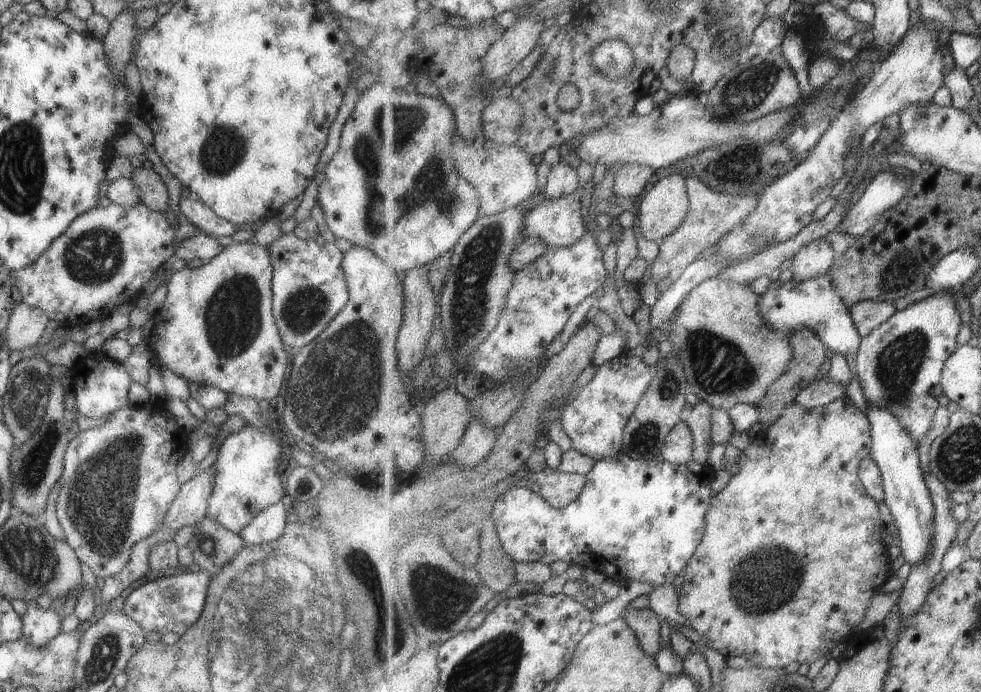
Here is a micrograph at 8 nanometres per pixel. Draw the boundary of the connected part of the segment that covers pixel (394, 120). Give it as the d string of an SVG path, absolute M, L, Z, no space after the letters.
M364 84L351 116L343 124L339 146L324 167L317 192L325 224L335 239L343 238L373 252L387 268L397 267L400 275L453 251L482 215L477 190L455 168L457 124L454 111L444 100L414 92L410 87Z

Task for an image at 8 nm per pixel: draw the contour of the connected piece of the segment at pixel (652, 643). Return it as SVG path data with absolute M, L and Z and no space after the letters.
M650 608L631 609L626 612L623 618L638 638L643 651L651 657L656 657L661 652L663 644L661 640L661 621L653 613L653 610Z

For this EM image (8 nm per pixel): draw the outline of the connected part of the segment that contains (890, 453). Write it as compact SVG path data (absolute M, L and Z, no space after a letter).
M868 405L866 416L872 428L872 458L882 472L886 493L884 503L894 518L892 529L898 533L896 542L912 571L921 564L927 564L927 560L931 560L931 552L935 552L935 504L921 470L918 446L893 412Z

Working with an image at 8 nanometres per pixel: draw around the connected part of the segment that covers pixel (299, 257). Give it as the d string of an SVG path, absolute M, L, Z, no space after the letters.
M284 234L266 246L271 258L272 275L271 302L272 317L278 330L279 338L284 346L301 348L311 342L326 326L329 321L343 308L348 299L346 280L341 268L342 254L334 244L325 242L319 246L313 240L299 240L293 234Z

